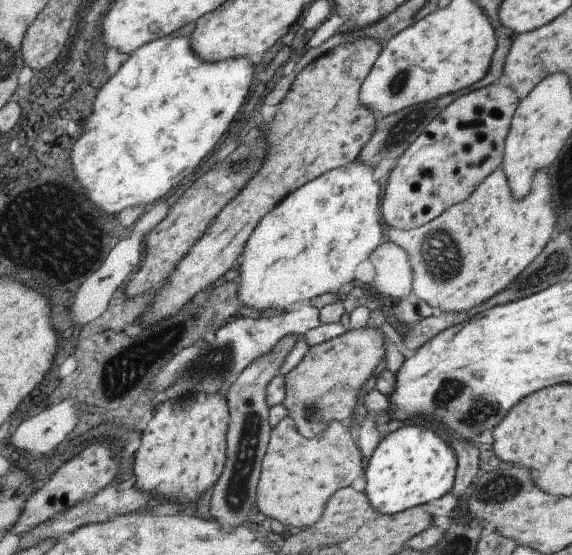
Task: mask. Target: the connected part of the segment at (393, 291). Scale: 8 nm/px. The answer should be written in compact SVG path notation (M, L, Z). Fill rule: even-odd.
M382 239L367 260L374 268L372 281L368 284L372 295L386 296L395 302L412 294L413 270L409 256L395 242Z

